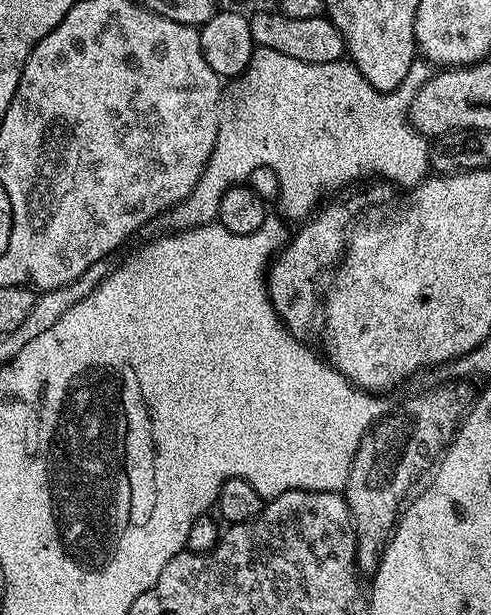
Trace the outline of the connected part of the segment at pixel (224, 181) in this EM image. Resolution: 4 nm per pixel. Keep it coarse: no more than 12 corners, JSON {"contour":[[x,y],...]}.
{"contour":[[254,50],[217,143],[156,234],[218,222],[221,195],[277,171],[303,222],[362,177],[410,191],[426,60],[382,93],[350,60]]}

